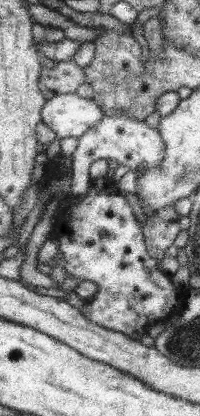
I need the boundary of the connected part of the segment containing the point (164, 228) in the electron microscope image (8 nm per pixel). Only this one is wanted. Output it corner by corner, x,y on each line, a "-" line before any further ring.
167,206
155,213
151,213
145,219
142,232
146,235
147,251
155,259
163,259
167,249
170,249
174,239
181,233
179,228
180,215
173,210
173,206

